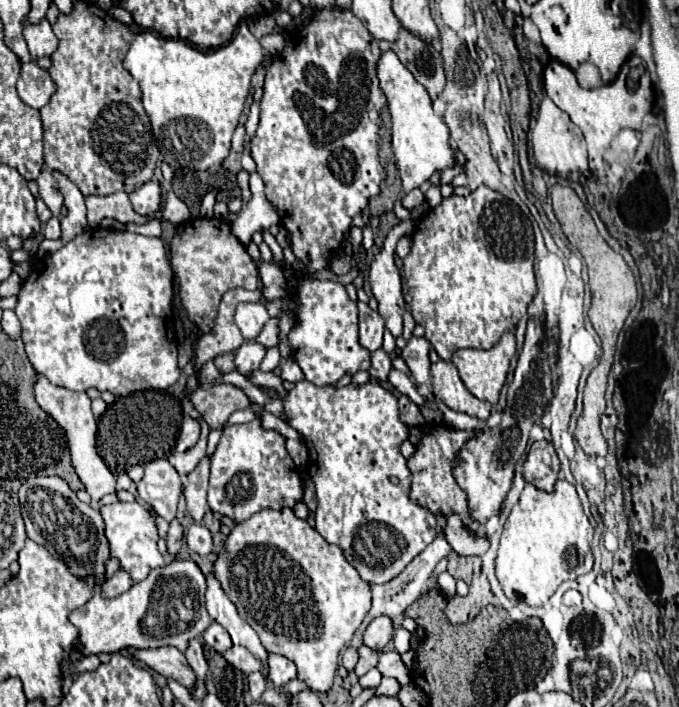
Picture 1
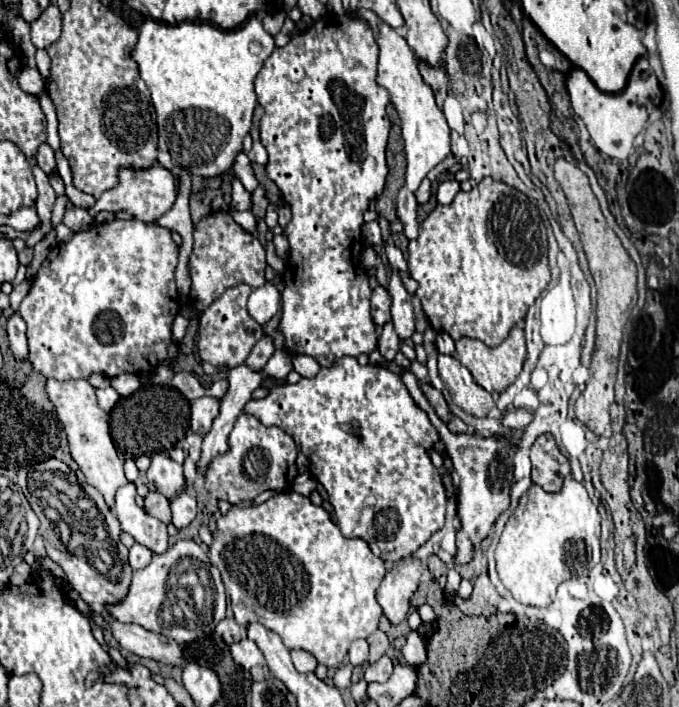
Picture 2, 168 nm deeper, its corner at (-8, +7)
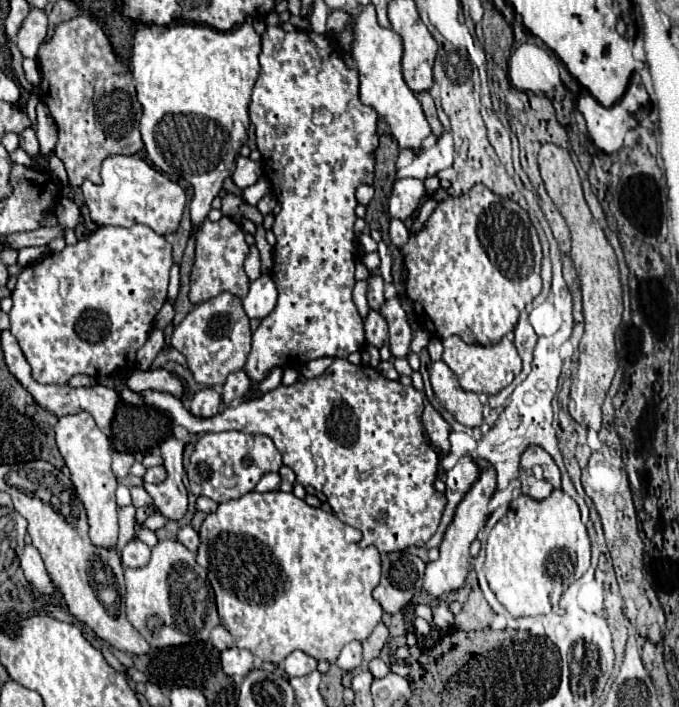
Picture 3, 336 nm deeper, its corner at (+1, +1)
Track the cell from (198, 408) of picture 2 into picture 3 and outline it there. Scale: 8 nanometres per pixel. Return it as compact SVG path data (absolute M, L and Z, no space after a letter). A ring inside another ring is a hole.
M213 387L195 393L195 397L189 403L189 411L197 417L213 417L219 413L219 407L221 407L221 395Z

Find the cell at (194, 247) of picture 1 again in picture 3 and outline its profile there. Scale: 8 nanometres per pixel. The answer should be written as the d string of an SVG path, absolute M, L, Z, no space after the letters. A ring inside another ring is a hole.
M221 217L217 223L207 219L203 227L197 231L195 239L197 239L197 249L195 249L195 263L191 271L191 293L189 293L191 303L195 305L205 303L223 291L229 291L235 297L243 299L249 291L249 279L243 271L249 245L245 243L245 233L239 227L239 223L233 221L231 217Z

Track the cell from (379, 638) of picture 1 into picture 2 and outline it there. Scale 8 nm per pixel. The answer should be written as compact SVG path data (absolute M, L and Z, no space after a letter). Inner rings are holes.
M406 557L404 561L396 563L396 569L396 573L386 573L380 589L376 591L376 601L392 625L406 619L410 597L420 583L422 565L414 557Z

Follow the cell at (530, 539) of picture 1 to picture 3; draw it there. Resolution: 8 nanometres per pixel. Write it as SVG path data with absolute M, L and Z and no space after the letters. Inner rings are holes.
M557 489L543 501L535 501L529 495L519 495L511 503L509 513L503 519L499 519L493 531L489 533L485 575L497 601L511 613L511 617L521 619L535 615L545 618L550 616L551 609L559 604L567 587L575 583L589 569L589 559L591 559L591 545L587 529L579 515L579 507L569 495Z

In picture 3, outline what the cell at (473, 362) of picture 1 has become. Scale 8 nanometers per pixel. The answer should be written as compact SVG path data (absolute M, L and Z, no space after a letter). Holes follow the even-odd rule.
M457 335L443 339L443 361L451 367L451 371L457 375L459 385L463 391L473 391L473 393L485 393L485 395L495 395L503 387L507 387L515 373L521 371L521 359L517 355L517 349L511 339L503 337L497 345L467 345L463 343Z

